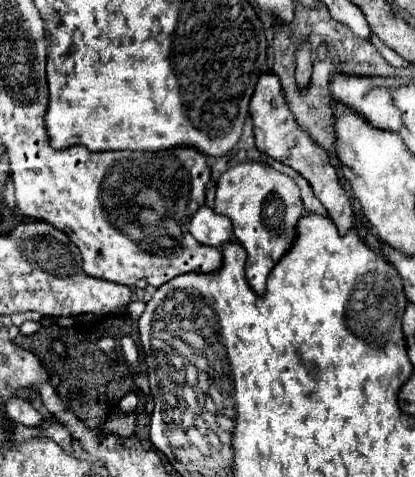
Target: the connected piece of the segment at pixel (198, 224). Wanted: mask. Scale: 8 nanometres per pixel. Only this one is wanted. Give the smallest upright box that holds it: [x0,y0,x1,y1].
[190,206,232,248]

